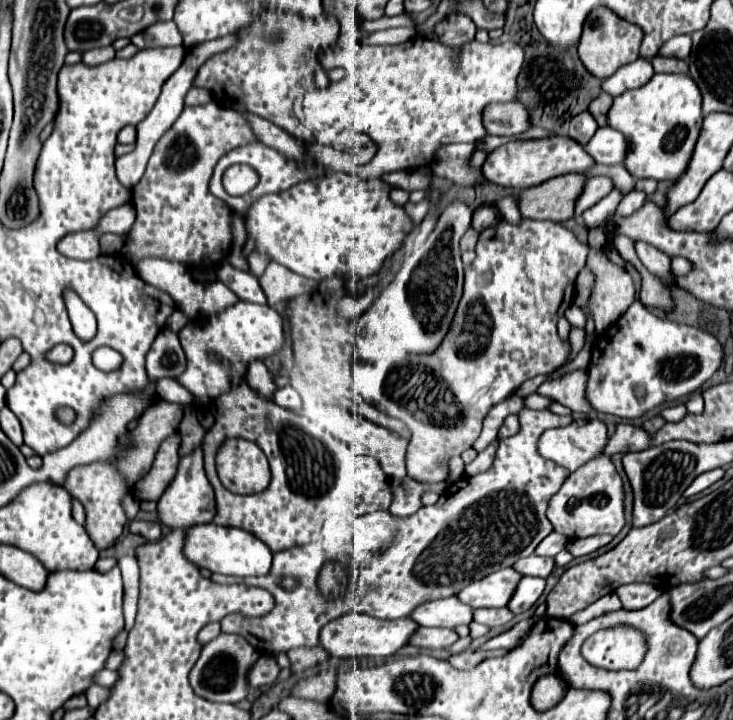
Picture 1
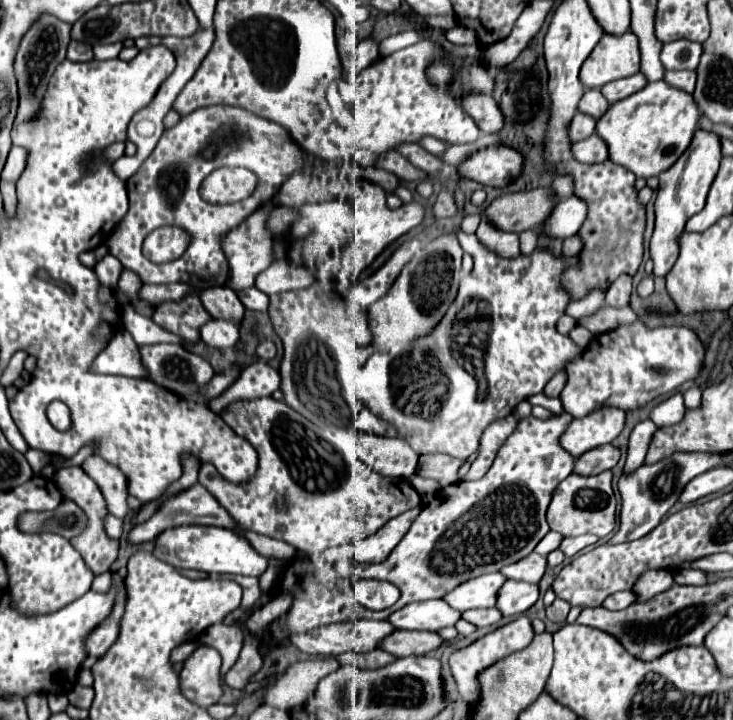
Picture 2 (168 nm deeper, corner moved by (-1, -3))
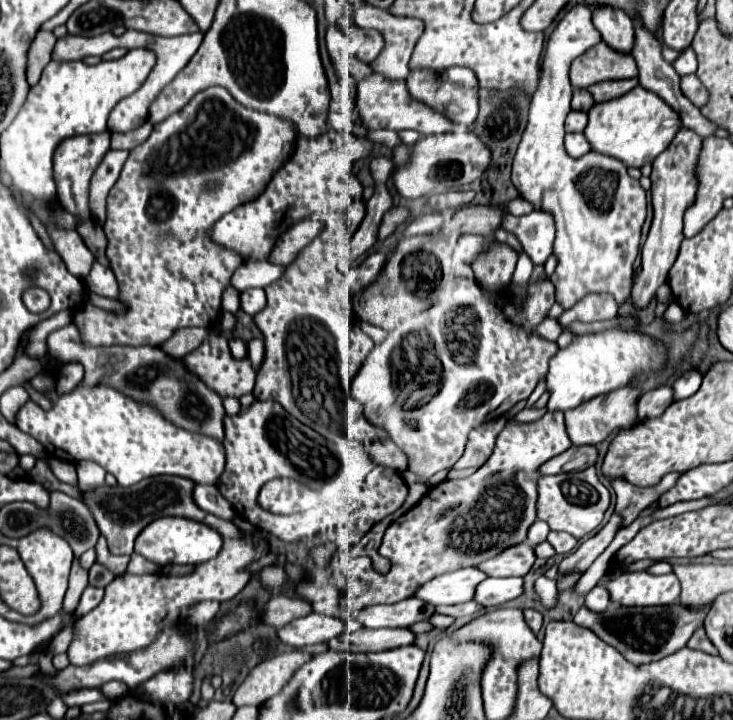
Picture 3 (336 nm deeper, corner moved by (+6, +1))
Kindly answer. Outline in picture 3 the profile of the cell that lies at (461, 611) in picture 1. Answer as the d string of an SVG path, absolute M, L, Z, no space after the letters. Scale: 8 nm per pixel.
M416 597L398 601L394 605L370 605L364 607L354 619L370 629L380 627L408 627L416 621L426 621L434 613L434 607Z

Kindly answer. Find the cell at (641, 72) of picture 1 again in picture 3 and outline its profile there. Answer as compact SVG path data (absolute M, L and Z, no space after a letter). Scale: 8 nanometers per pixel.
M622 79L622 81L602 81L602 83L594 83L588 87L588 91L592 93L594 101L610 101L616 97L622 97L624 93L628 93L630 89L634 89L638 85L638 79Z

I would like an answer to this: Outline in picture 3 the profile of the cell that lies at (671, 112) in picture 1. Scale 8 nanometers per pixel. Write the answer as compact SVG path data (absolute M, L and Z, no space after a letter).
M638 85L618 99L590 107L584 137L588 139L592 151L614 157L628 167L642 167L646 163L652 163L668 147L678 129L680 117L676 115L676 111L670 109L670 105L666 105L658 95Z

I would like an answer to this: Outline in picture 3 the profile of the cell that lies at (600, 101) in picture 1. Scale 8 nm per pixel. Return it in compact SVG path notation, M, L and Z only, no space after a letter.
M574 89L574 95L572 95L572 109L588 111L592 105L594 105L594 99L592 99L592 95L590 95L586 89Z

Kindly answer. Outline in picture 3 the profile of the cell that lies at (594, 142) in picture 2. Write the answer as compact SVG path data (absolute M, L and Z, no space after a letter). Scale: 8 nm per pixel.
M568 133L564 139L564 147L566 147L568 155L572 155L572 157L582 157L590 151L590 145L588 145L584 133Z

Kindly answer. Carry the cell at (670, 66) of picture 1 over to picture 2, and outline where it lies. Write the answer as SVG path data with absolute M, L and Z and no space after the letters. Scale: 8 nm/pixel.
M665 71L665 83L677 87L677 89L683 89L683 91L689 91L693 93L695 89L695 71Z

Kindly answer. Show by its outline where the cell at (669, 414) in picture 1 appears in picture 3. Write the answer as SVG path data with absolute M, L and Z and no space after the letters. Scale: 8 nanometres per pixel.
M660 385L656 389L646 391L638 399L638 419L660 417L672 405L672 401L674 401L674 395L668 385Z

